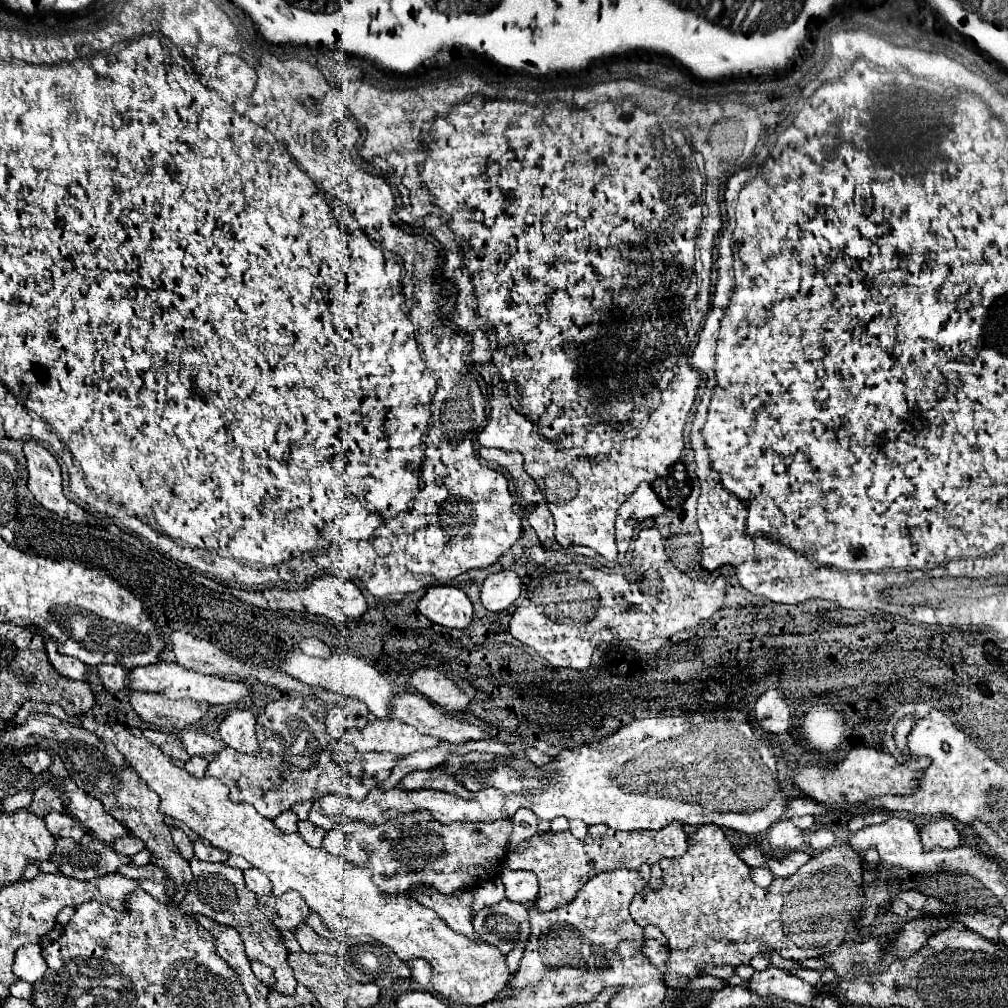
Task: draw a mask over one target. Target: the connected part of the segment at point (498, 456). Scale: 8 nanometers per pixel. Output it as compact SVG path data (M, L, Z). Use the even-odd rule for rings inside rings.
M480 447L480 457L486 461L494 461L498 465L510 465L510 467L522 467L522 455L518 451L502 451L502 449L486 449Z

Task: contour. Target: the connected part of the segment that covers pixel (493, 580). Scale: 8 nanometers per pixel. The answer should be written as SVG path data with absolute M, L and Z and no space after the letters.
M500 571L490 575L482 589L480 589L480 601L488 611L504 611L520 597L520 579L514 571Z

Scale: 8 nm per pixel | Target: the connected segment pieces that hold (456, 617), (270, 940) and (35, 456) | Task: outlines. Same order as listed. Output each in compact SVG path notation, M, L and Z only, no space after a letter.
M430 587L418 601L418 611L436 625L466 629L472 621L472 603L458 587Z
M194 857L192 873L194 873L194 879L190 883L188 895L180 901L180 907L186 913L194 913L194 915L200 913L218 923L238 929L242 935L246 953L250 953L250 959L256 959L274 969L274 977L276 977L274 991L278 991L282 995L292 995L296 989L296 979L294 979L292 969L286 965L286 947L280 941L278 929L274 925L270 925L270 921L268 921L268 917L274 913L270 913L270 907L264 907L264 909L258 907L256 897L244 885L242 871L226 867L222 863L204 863Z
M28 441L24 445L24 455L30 473L28 487L36 501L56 515L66 517L74 523L86 524L88 514L62 495L60 465L54 455L36 441Z

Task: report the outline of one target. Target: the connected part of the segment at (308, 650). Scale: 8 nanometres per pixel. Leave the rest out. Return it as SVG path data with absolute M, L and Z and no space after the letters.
M302 639L298 643L298 647L306 653L306 655L312 655L312 657L328 657L330 655L330 649L326 643L318 641L318 639Z

